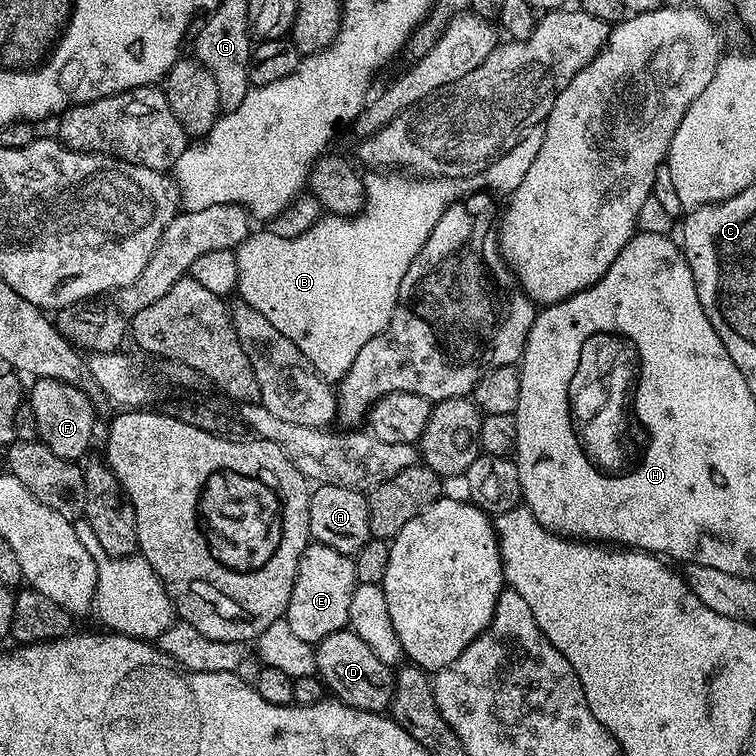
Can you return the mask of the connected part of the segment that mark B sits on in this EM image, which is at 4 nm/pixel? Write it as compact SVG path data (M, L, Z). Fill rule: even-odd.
M372 174L365 179L364 206L355 216L321 215L316 224L297 237L280 237L267 230L253 231L235 249L239 297L258 310L262 318L268 319L274 330L286 334L286 338L306 354L321 378L339 382L350 366L354 366L358 350L390 322L406 270L410 270L414 258L418 258L422 246L426 246L426 238L430 238L430 230L438 226L438 218L442 218L452 201L461 195L460 187L458 180Z

